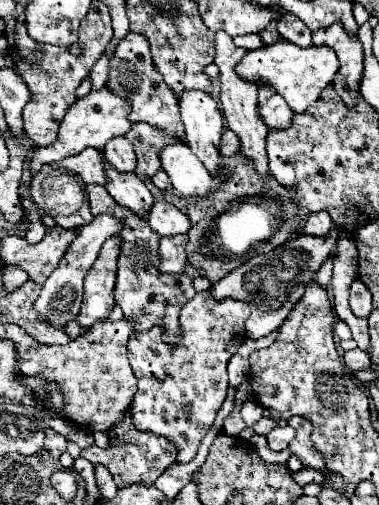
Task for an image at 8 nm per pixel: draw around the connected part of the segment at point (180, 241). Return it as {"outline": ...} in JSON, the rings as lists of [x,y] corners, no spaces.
{"outline":[[[166,236],[160,238],[160,256],[162,256],[162,270],[170,272],[170,274],[182,274],[184,268],[188,266],[188,258],[186,258],[186,244],[188,244],[188,236]]]}

